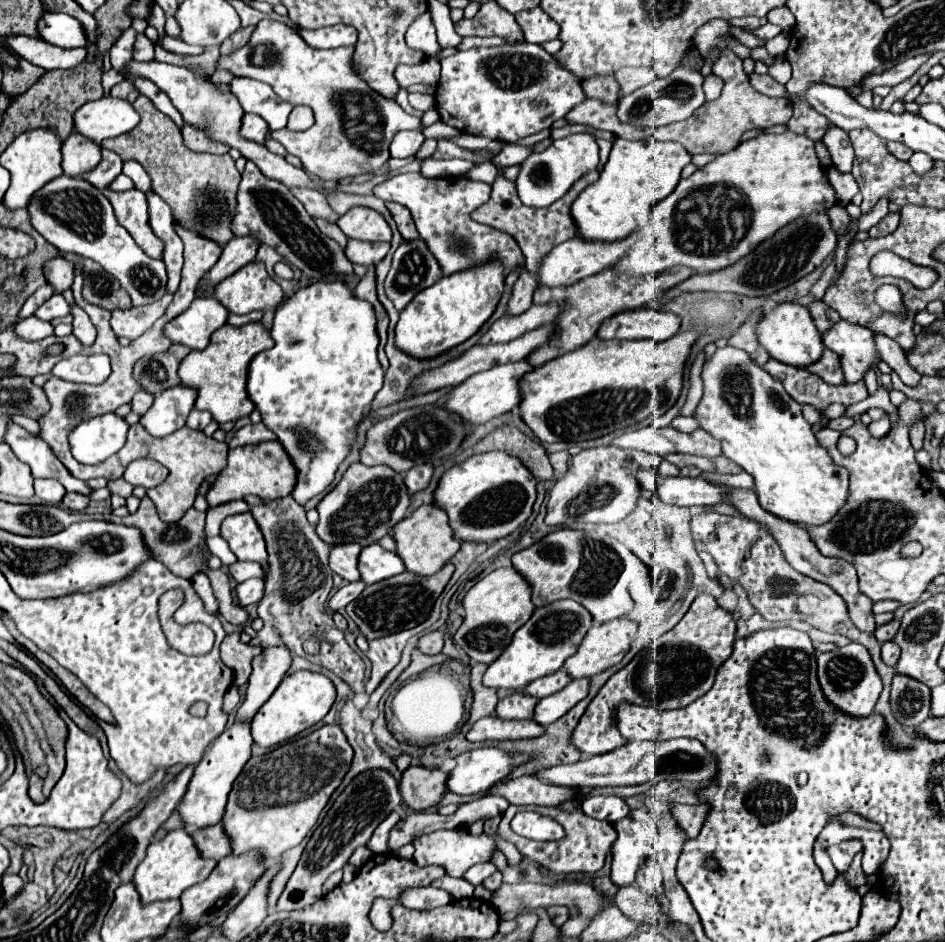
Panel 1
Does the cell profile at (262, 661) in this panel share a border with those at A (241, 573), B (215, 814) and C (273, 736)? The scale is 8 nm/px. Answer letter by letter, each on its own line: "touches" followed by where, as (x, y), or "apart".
A: apart
B: touches (243, 720)
C: touches (269, 697)

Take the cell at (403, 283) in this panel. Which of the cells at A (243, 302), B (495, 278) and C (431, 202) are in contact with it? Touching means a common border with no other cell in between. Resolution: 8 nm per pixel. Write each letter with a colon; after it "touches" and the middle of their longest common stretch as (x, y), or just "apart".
A: apart
B: touches (419, 291)
C: touches (432, 254)

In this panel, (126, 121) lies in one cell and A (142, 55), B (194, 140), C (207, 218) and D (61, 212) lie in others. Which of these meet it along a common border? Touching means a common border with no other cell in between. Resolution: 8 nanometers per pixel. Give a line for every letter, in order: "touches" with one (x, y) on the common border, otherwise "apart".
A: apart
B: apart
C: touches (128, 131)
D: apart

